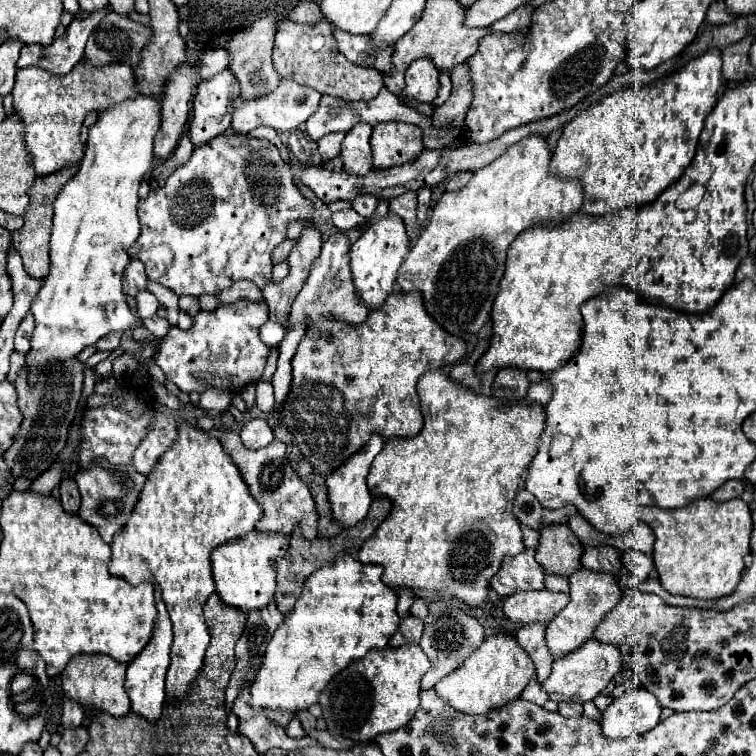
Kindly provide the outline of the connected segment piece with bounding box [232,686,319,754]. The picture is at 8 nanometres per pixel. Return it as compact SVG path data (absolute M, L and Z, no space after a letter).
M244 686L232 706L234 714L240 718L240 734L250 738L254 748L260 754L266 754L270 748L284 748L284 750L298 750L306 746L317 746L318 742L309 736L304 736L300 740L290 738L286 734L284 726L276 726L266 718L266 710L254 710L248 704L248 686Z

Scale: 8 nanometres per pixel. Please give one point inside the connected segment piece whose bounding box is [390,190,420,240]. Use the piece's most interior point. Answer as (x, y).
(404, 205)

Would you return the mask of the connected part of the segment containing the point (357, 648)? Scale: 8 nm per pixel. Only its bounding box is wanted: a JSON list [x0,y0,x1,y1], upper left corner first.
[250,552,400,714]

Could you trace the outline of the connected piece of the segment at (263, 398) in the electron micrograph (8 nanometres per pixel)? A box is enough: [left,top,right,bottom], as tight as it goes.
[256,380,274,412]

